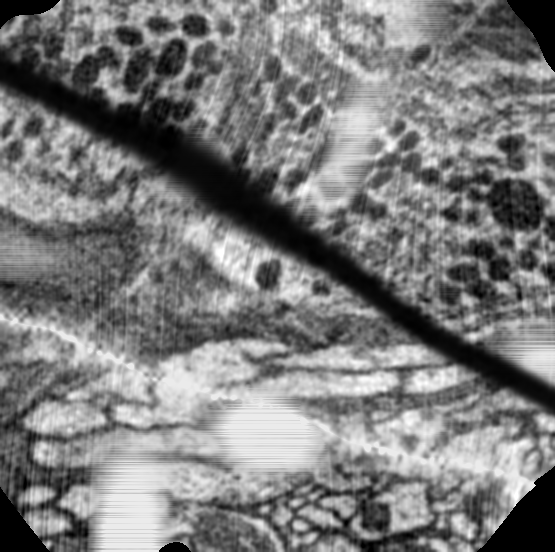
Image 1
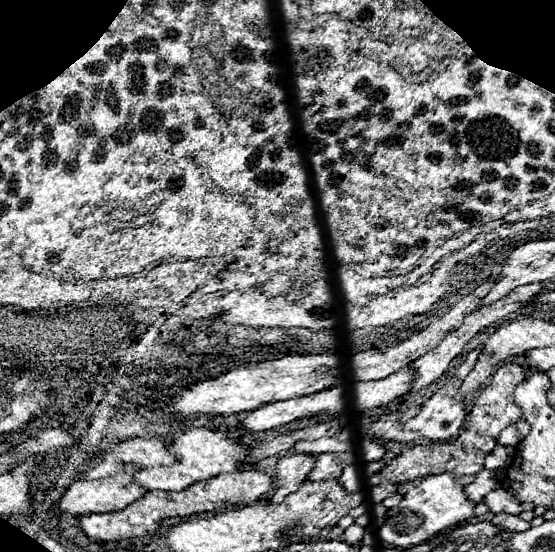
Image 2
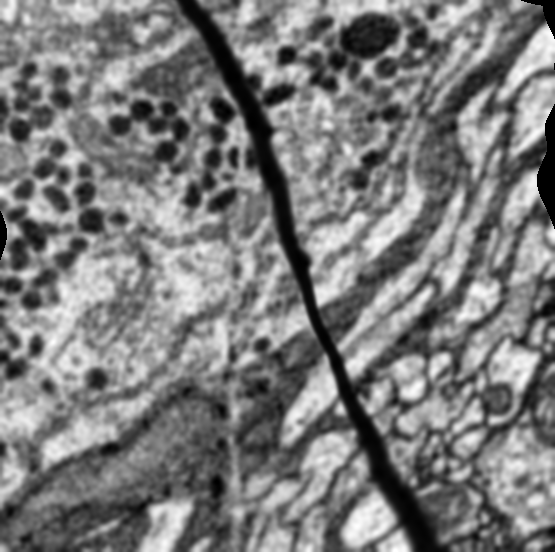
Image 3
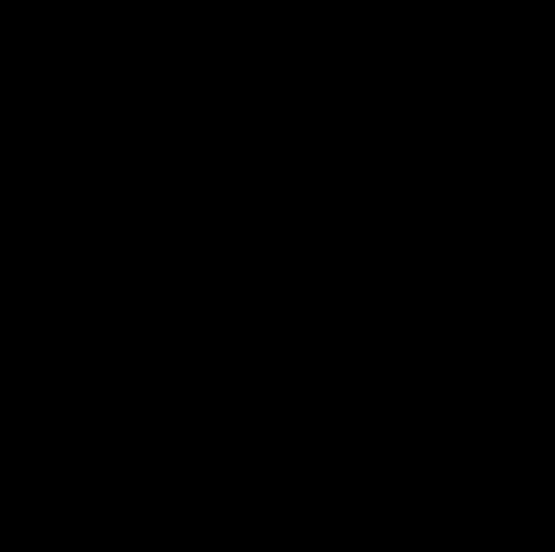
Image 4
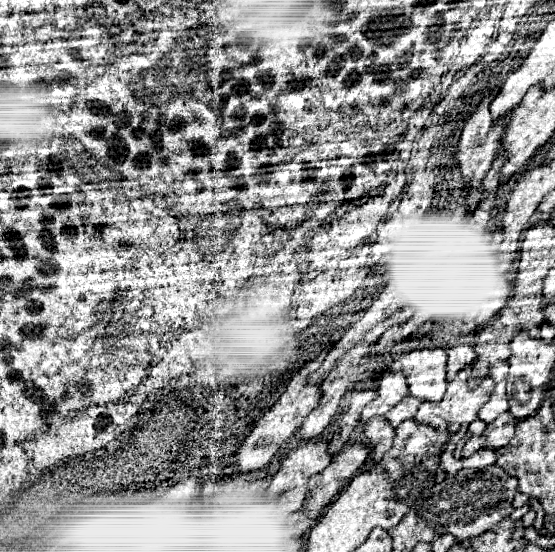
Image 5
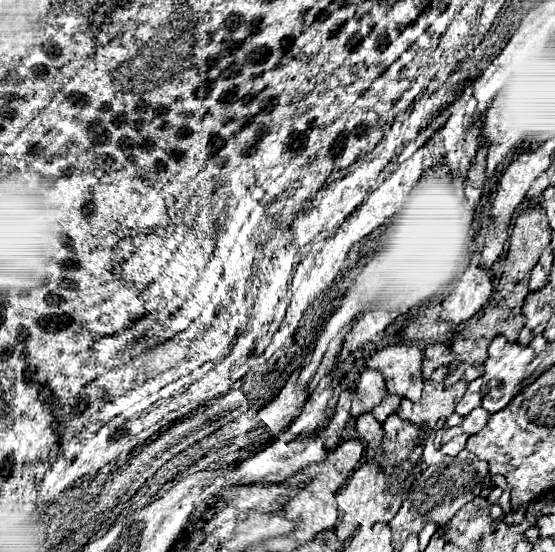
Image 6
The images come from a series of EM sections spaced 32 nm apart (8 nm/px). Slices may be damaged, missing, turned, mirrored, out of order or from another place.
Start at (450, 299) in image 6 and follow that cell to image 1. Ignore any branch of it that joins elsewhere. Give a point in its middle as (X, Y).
(421, 429)

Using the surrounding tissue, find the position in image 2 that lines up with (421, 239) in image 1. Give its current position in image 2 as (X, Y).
(412, 184)

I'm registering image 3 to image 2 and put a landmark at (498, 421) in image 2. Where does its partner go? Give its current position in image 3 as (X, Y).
(537, 269)

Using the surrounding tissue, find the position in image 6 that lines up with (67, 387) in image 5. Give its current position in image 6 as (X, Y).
(85, 393)

